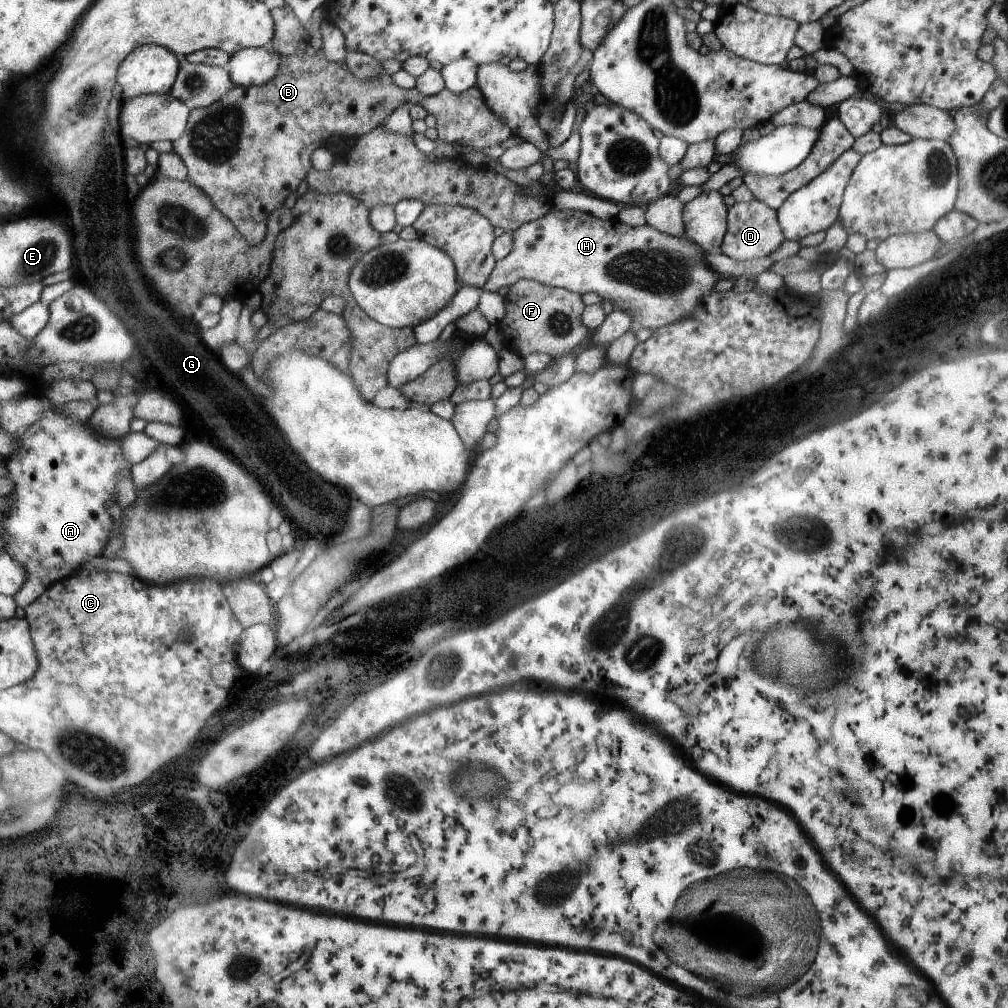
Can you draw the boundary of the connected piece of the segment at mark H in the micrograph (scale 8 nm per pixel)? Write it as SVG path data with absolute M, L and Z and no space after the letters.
M552 208L541 218L522 224L511 233L513 248L505 258L496 262L481 290L495 292L501 286L510 287L519 279L533 279L550 287L559 287L574 293L595 292L602 300L609 300L620 311L628 313L634 326L649 330L667 326L690 317L703 303L704 296L715 291L715 283L727 275L716 273L705 262L698 244L683 237L671 236L645 224L638 227L619 222L615 217L601 220L592 213L573 209Z

